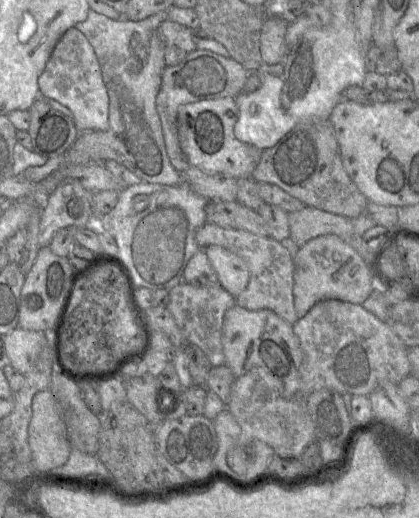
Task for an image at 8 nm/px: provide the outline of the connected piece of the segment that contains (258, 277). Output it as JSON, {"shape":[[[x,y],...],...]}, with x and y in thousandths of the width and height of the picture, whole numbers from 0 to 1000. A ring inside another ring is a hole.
{"shape":[[[492,429],[468,450],[468,465],[480,479],[501,473],[535,477],[573,494],[589,510],[597,537],[589,554],[561,575],[561,587],[597,600],[640,597],[666,612],[704,625],[706,610],[699,577],[702,502],[680,473],[647,456],[618,456],[575,442],[525,438]]]}

